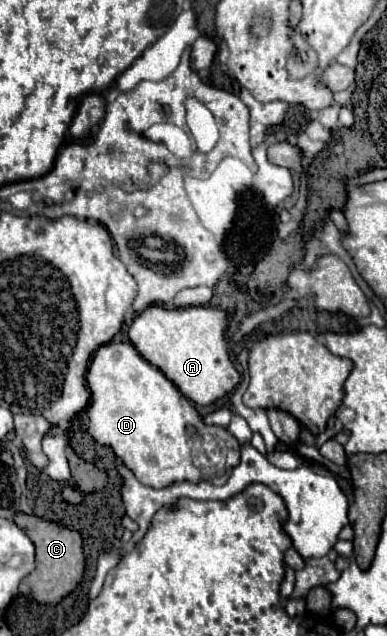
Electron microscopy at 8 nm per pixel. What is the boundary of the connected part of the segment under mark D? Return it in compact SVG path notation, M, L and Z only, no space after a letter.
M112 342L100 346L90 362L88 388L92 392L92 404L88 410L88 432L98 444L110 446L114 454L124 462L126 468L146 486L170 486L170 482L200 482L208 480L192 464L192 428L204 426L202 418L196 414L192 402L150 362L146 362L130 342Z

